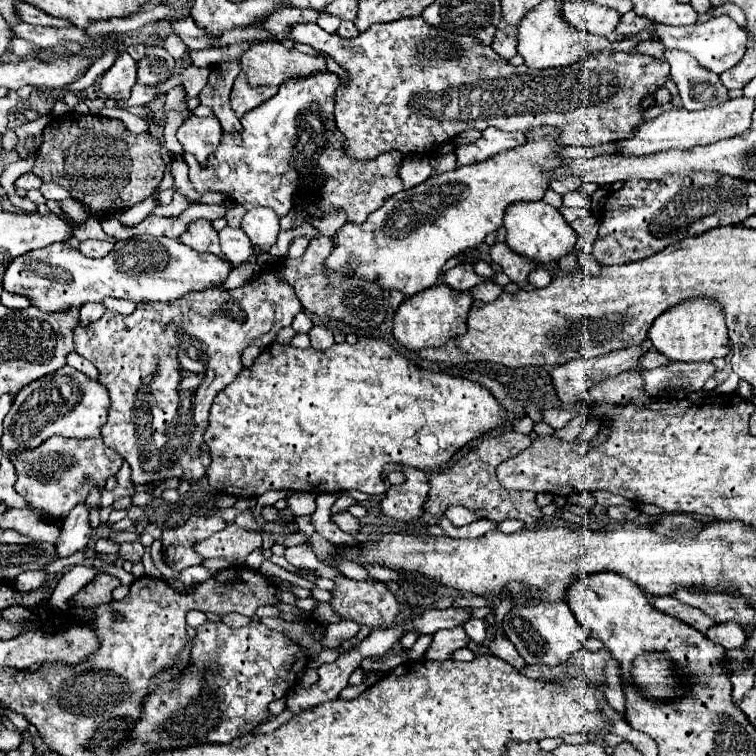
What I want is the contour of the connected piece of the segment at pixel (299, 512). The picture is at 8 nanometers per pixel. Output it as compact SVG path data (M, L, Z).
M295 492L286 501L295 516L310 515L316 510L316 495L309 492Z

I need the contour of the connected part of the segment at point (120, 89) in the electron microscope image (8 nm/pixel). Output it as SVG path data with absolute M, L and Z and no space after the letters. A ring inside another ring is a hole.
M120 52L112 68L100 78L102 92L112 100L128 100L136 84L136 62L128 52Z

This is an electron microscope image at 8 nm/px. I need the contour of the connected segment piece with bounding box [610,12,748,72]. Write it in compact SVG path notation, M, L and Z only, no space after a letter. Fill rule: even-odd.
M628 12L628 14L622 16L622 22L618 24L616 34L612 34L610 40L622 40L622 38L632 36L632 34L638 34L642 30L652 32L669 50L672 50L672 48L686 50L696 60L700 60L700 66L704 66L704 68L708 68L712 72L724 72L724 70L736 66L742 60L744 50L746 50L746 42L748 42L748 34L730 16L726 16L726 14L724 16L716 16L716 18L712 18L712 20L704 22L704 24L671 26L652 22L648 18L638 16L636 12Z

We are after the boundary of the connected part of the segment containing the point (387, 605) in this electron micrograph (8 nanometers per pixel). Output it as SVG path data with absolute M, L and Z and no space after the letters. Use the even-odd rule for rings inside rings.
M336 576L334 578L336 588L332 590L332 600L330 606L334 614L346 620L354 620L358 624L366 626L392 626L396 616L400 614L400 604L394 598L394 594L386 588L384 582L368 578L368 580L350 580L346 576Z

